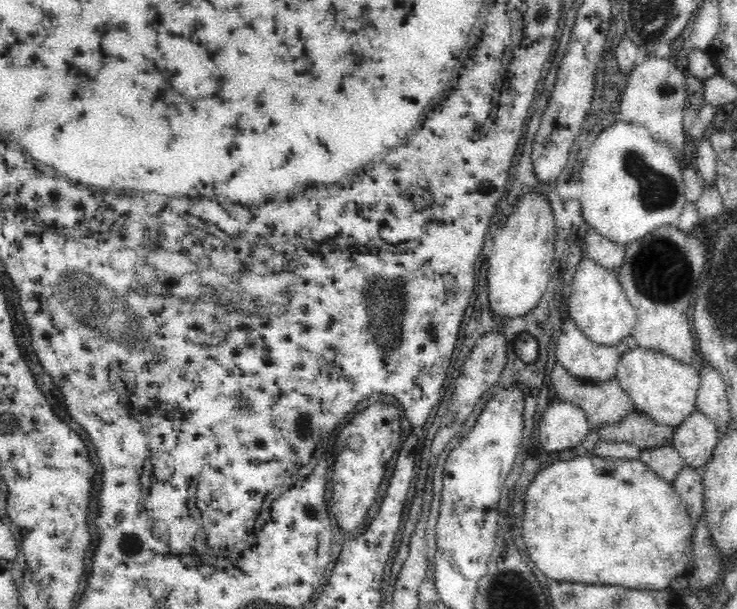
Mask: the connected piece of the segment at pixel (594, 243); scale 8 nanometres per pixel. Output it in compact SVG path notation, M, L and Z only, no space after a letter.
M591 226L582 227L582 238L584 240L580 244L585 243L586 252L592 260L608 269L616 272L622 266L622 258L624 258L624 248L622 245L612 242L609 238L602 236L597 230Z

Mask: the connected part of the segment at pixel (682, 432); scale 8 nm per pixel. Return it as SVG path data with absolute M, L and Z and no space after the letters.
M697 408L674 428L672 438L671 444L685 464L702 470L717 445L719 432L716 425Z

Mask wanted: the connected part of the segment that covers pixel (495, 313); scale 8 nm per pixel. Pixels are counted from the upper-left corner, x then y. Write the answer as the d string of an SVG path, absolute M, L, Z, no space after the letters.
M540 192L526 194L494 236L488 258L488 307L493 318L501 321L526 316L535 309L551 280L556 229L550 203Z

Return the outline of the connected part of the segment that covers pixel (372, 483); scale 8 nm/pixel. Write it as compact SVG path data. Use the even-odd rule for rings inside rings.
M372 404L370 408L358 412L340 432L336 438L336 446L334 446L334 474L332 474L332 500L334 506L330 508L330 512L336 516L338 526L342 532L354 532L356 528L360 528L362 524L366 524L366 514L372 508L372 504L376 502L378 496L378 488L380 482L384 480L384 472L386 472L386 465L392 456L396 454L396 450L403 444L400 440L400 410L396 406L390 404Z

